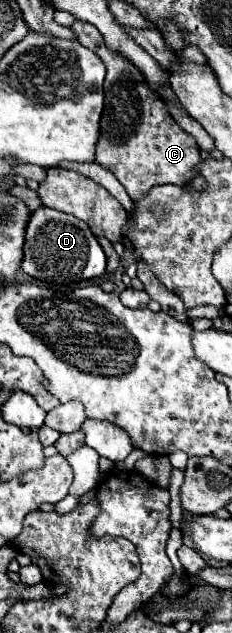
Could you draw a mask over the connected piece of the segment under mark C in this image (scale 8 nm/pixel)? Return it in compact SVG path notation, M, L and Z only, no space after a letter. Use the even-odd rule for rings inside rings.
M75 21L71 31L75 31L79 43L97 53L107 67L105 109L101 115L101 135L97 141L95 163L109 169L133 201L147 195L155 185L171 183L181 187L189 183L197 173L197 165L203 161L195 139L169 115L165 103L149 89L141 71L123 55L105 47L97 27L85 21Z

